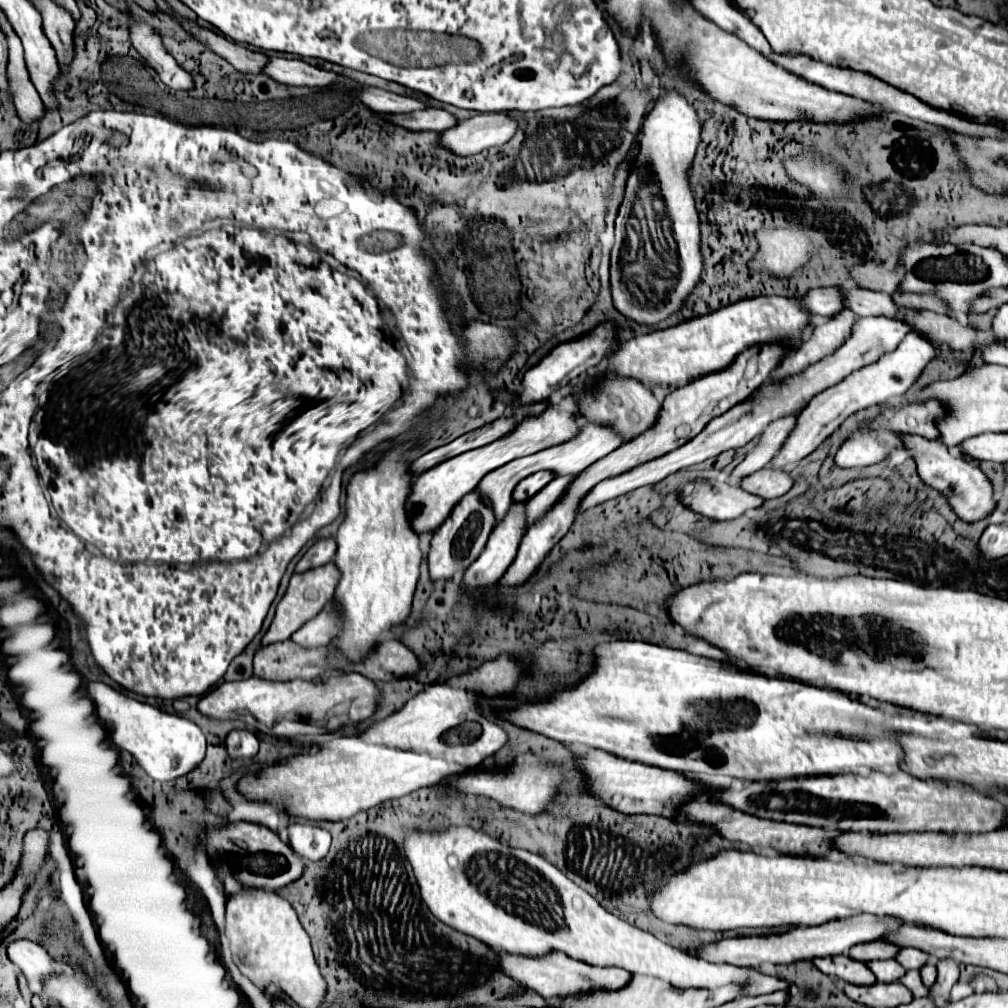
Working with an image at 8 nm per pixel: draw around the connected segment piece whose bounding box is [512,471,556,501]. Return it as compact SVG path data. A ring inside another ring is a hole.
M538 471L526 479L522 479L512 495L512 501L528 501L530 497L534 497L540 489L544 489L556 475L552 471Z

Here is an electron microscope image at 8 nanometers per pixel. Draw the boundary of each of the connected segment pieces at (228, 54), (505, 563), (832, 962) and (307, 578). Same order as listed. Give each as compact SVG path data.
M182 19L180 23L182 23L182 27L186 31L190 31L200 41L204 41L216 55L220 55L222 59L226 59L240 73L262 73L262 67L266 67L266 55L264 53L250 51L248 47L244 47L240 43L234 43L234 41L226 39L224 35L216 35L210 29L198 27L192 21Z
M512 503L502 523L494 527L482 555L468 567L464 575L464 587L490 585L502 579L510 563L514 561L522 535L526 531L526 503Z
M834 955L834 957L820 957L814 959L814 965L828 977L842 979L852 985L872 985L876 983L874 973L866 967L866 963L850 959L848 955Z
M326 563L322 567L316 567L316 569L310 569L310 571L304 571L304 573L294 573L292 579L290 579L286 595L282 597L282 601L276 607L274 621L268 629L268 633L264 635L262 645L270 645L270 643L276 643L276 641L290 639L290 635L296 629L300 629L306 621L310 621L310 617L316 617L322 611L322 607L334 597L338 579L340 579L340 571L338 571L336 563Z

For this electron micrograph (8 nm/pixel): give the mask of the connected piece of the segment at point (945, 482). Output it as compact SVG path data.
M908 435L904 449L912 451L912 459L916 461L920 479L928 487L932 487L940 495L944 495L948 505L952 507L952 511L962 521L968 521L968 523L982 521L996 509L996 501L992 497L992 483L988 481L988 477L978 467L974 467L972 463L964 461L962 457L952 455L948 451L948 447L942 445L938 439L932 441L932 439L918 439L918 435Z

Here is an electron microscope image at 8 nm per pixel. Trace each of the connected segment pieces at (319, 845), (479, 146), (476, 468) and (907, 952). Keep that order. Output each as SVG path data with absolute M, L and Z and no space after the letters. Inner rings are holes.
M294 823L290 825L290 845L302 857L318 861L326 857L326 851L330 847L330 833L308 823Z
M476 113L470 119L458 121L454 127L438 135L438 145L454 155L476 155L488 147L504 145L516 133L516 119L506 113Z
M564 395L560 403L552 403L540 417L530 417L530 419L520 421L518 427L516 427L510 435L506 435L506 437L502 437L502 439L498 439L498 441L494 441L494 443L490 443L490 445L486 445L486 447L472 449L472 451L468 451L468 453L462 453L462 455L458 455L458 457L452 457L452 459L448 459L448 461L432 467L430 471L424 471L424 473L414 481L412 495L408 497L408 503L406 503L408 519L410 519L412 527L414 527L414 531L416 531L416 533L422 533L424 529L426 529L426 531L434 531L436 527L440 527L440 525L444 523L444 519L450 515L450 511L454 509L454 505L456 505L466 493L474 491L474 487L478 485L478 481L480 481L486 473L494 471L494 467L502 467L502 465L506 465L506 463L510 463L510 461L514 461L514 459L518 459L518 457L532 455L532 453L542 451L542 449L546 449L546 447L552 447L552 445L558 445L558 443L562 443L562 441L568 441L570 437L574 437L574 435L578 433L578 427L580 427L582 423L584 423L584 417L580 415L574 397L572 397L572 395Z
M904 947L904 951L900 951L900 953L896 955L896 961L900 961L906 969L922 969L922 967L930 961L930 955L926 955L926 953L920 951L920 949Z

